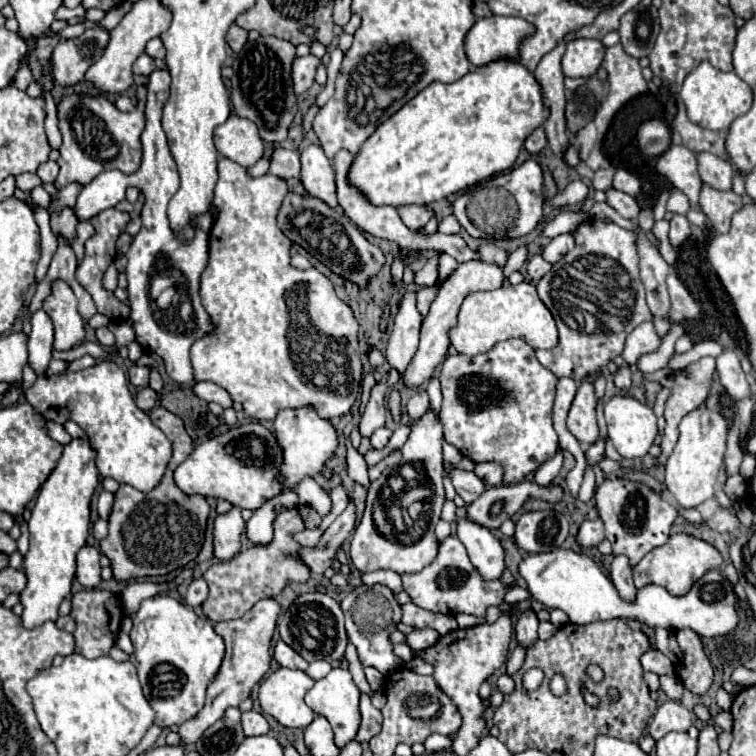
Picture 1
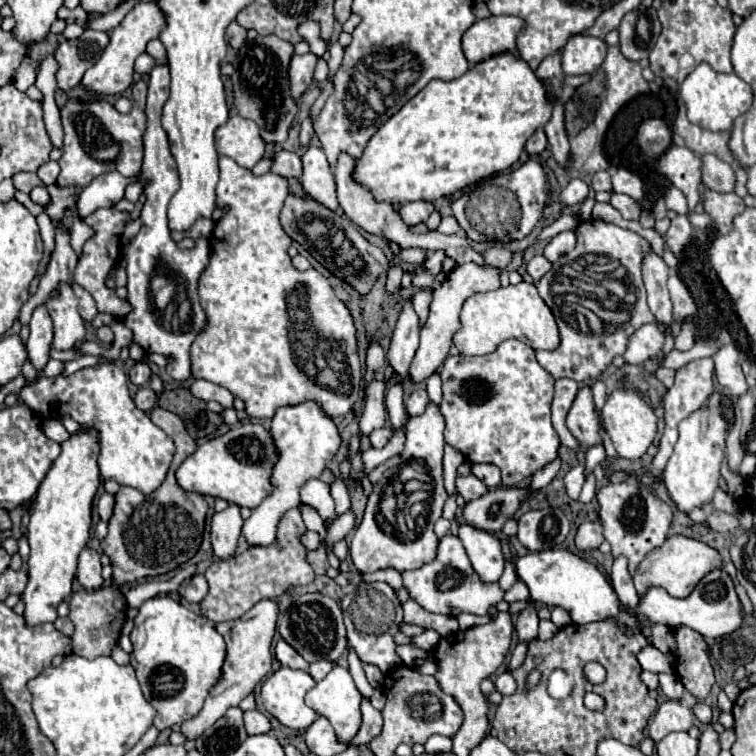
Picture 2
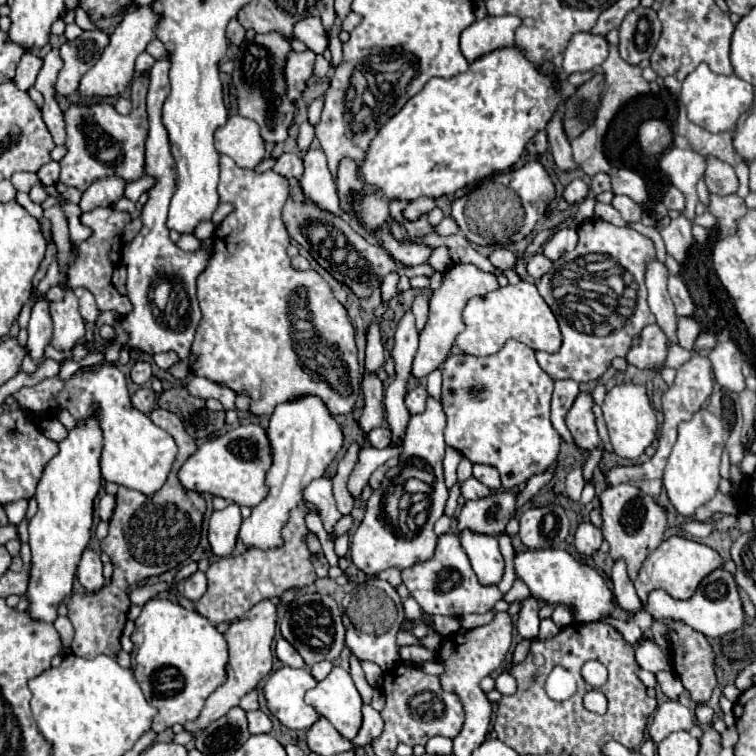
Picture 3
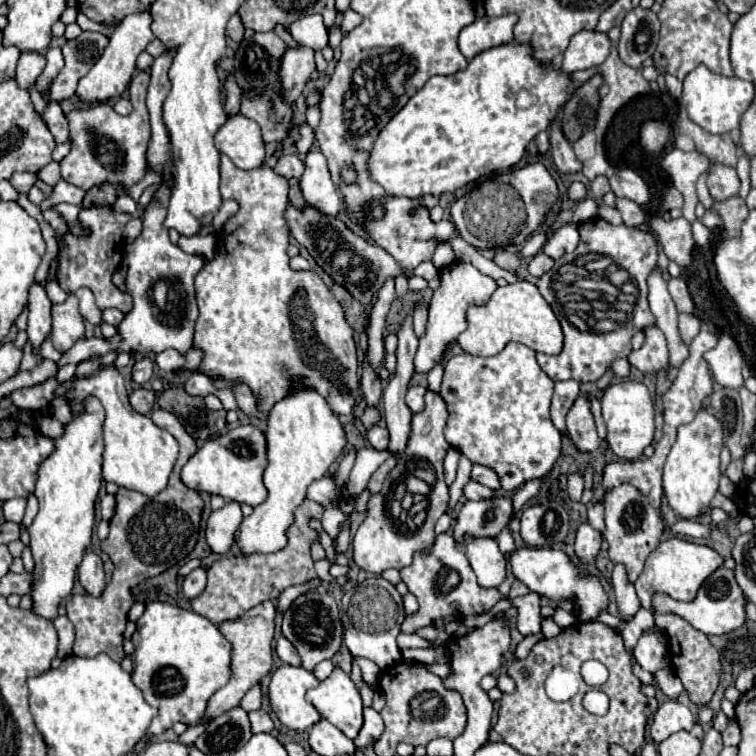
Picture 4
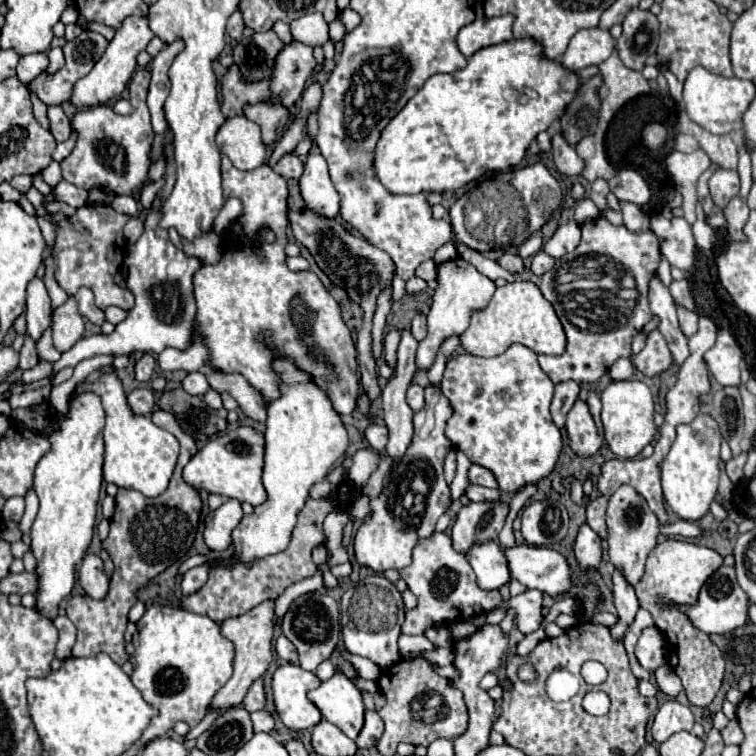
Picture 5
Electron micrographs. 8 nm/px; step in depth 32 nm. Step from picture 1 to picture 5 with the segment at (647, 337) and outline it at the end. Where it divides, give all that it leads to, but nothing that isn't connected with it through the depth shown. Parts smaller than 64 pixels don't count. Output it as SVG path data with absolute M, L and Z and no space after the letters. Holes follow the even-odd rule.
M658 330L650 332L644 350L638 356L634 356L634 366L644 376L654 378L654 376L660 376L662 372L666 372L668 368L672 368L672 364L674 364L674 358L672 358L672 352L670 352L664 336Z

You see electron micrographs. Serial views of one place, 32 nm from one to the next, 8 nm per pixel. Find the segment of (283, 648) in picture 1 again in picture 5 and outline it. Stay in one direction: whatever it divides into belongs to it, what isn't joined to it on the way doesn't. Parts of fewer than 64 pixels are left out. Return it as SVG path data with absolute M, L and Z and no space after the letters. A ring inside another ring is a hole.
M284 634L278 636L278 640L276 640L276 652L278 652L278 656L280 656L282 660L292 662L292 664L298 664L298 652L296 652L294 644L292 644Z

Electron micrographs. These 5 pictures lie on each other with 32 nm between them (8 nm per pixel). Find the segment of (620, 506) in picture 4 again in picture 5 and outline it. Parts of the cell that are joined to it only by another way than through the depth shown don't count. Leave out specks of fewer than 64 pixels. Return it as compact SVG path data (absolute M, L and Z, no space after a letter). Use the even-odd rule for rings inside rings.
M620 486L612 494L612 498L608 502L608 510L606 510L606 524L608 524L606 540L610 544L610 550L608 550L610 562L622 570L622 574L630 586L636 586L644 574L646 556L656 546L660 524L658 524L654 512L648 508L646 500L642 496L638 496L634 492L634 488L630 488L630 486Z

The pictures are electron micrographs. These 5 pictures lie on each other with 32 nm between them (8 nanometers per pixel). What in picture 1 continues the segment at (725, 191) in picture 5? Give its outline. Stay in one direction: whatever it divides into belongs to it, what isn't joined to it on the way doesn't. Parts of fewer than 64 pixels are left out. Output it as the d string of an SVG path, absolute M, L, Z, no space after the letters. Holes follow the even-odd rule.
M700 152L698 154L698 172L704 184L716 190L732 190L732 178L734 178L734 168L730 162L710 154L710 152Z

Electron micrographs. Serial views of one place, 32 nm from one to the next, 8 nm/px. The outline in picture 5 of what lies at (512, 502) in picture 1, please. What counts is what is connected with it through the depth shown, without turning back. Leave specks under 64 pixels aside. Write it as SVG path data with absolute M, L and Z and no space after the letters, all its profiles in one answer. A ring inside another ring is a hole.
M482 502L462 506L452 526L452 546L460 554L468 554L474 544L498 542L498 534L504 526L508 504L504 502Z

